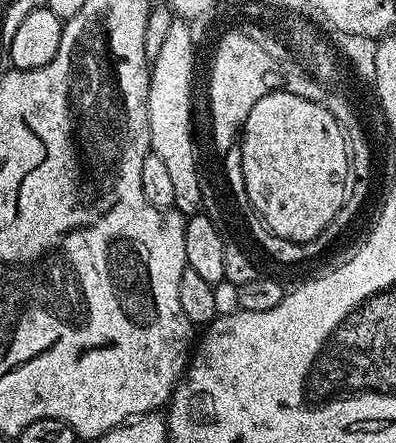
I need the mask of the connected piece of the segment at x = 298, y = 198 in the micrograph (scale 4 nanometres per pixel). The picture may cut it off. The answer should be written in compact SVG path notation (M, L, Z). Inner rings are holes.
M275 92L266 95L254 103L238 146L249 203L274 236L296 242L314 240L334 220L349 192L349 166L340 125L326 106L294 94Z

